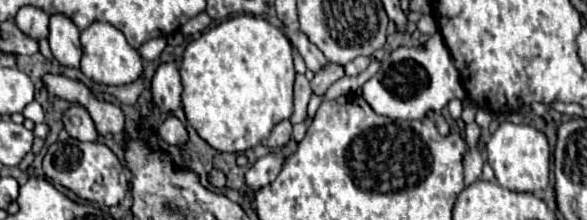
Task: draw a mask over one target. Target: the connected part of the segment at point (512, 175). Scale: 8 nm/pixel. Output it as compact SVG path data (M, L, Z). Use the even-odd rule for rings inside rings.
M502 123L498 131L486 143L488 163L496 173L498 183L510 191L530 191L540 193L548 187L550 181L550 147L546 135L530 125Z

